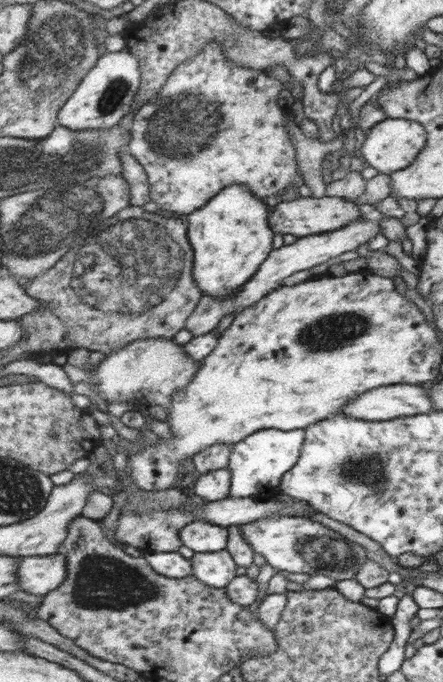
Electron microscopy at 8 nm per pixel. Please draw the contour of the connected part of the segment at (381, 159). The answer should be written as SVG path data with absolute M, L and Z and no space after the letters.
M385 118L382 122L368 128L360 148L365 162L375 168L378 173L391 174L408 167L413 158L419 155L427 142L427 131L416 121Z

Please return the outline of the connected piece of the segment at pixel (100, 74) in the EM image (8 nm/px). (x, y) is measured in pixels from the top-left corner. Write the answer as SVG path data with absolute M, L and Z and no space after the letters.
M127 49L103 55L59 112L61 126L81 131L109 130L121 123L123 116L131 111L131 102L141 86L139 60Z

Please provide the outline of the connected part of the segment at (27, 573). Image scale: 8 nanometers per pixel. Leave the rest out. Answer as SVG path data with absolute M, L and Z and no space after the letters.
M64 551L54 555L22 557L18 575L21 591L48 596L68 578L68 558Z

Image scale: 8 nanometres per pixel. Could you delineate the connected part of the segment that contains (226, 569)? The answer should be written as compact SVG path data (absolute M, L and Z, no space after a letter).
M228 549L194 553L191 560L193 575L213 588L227 588L237 577L238 564Z

